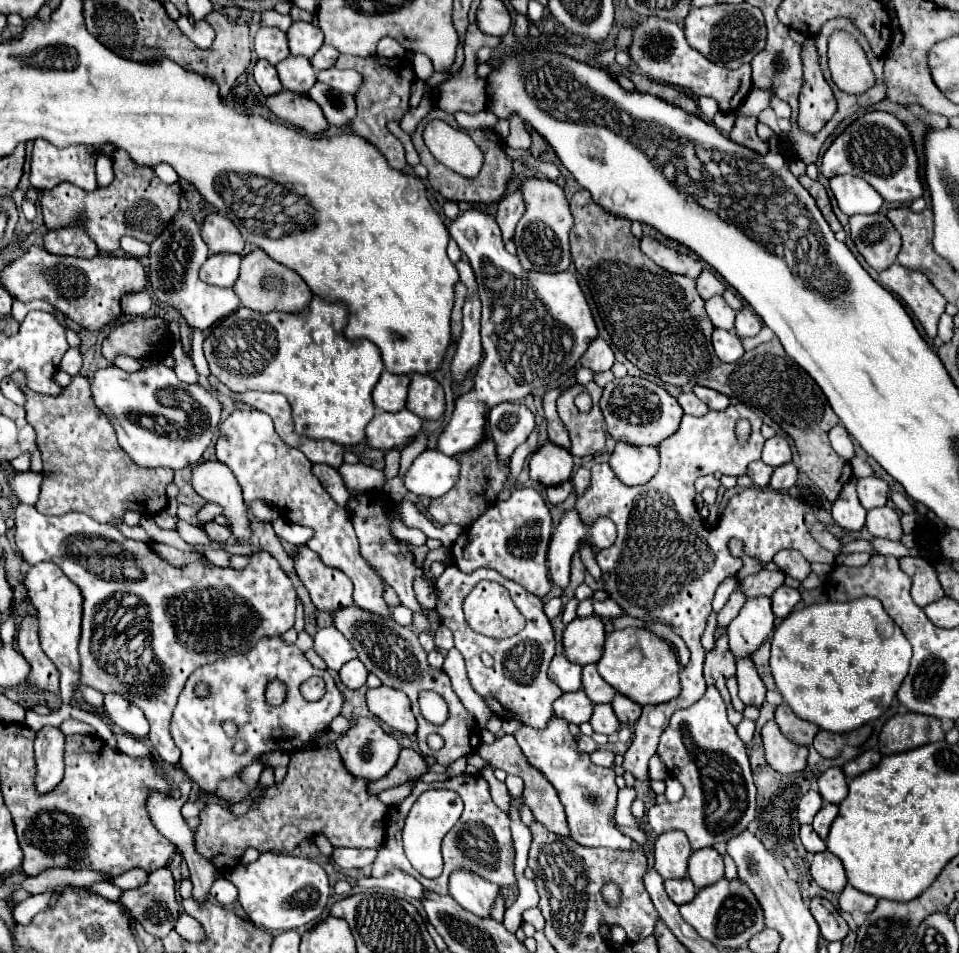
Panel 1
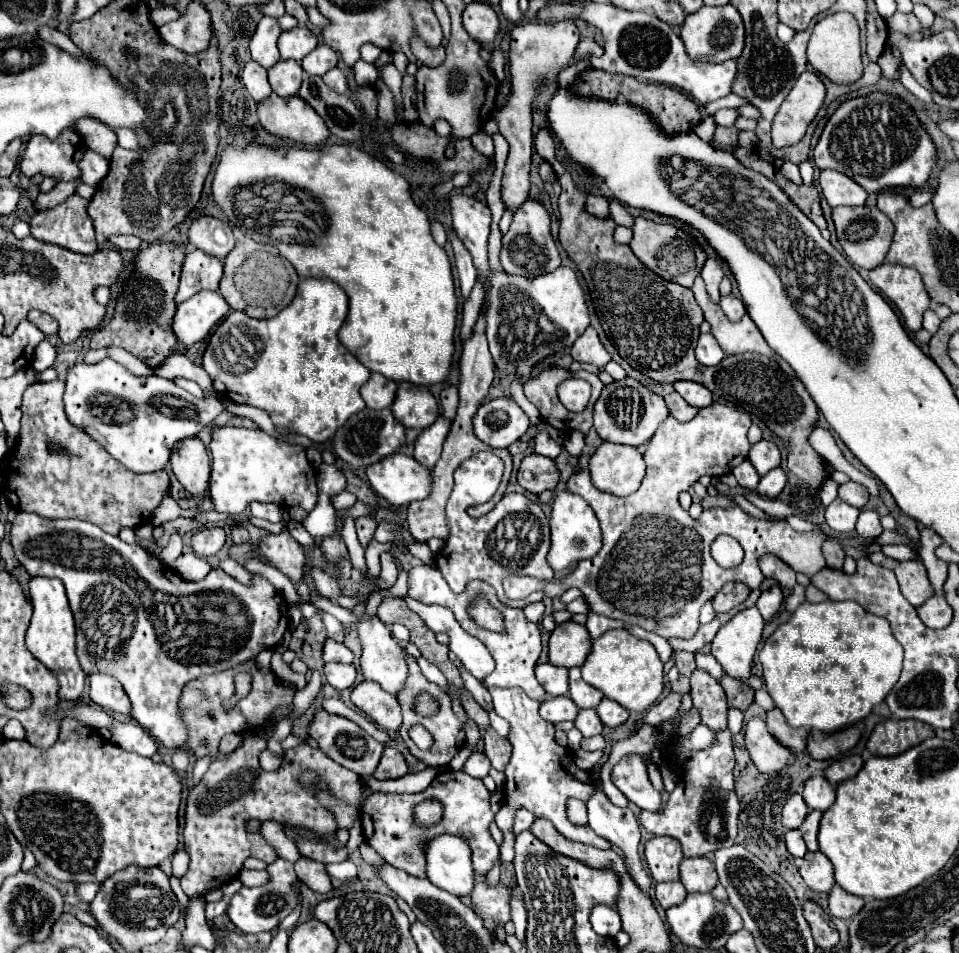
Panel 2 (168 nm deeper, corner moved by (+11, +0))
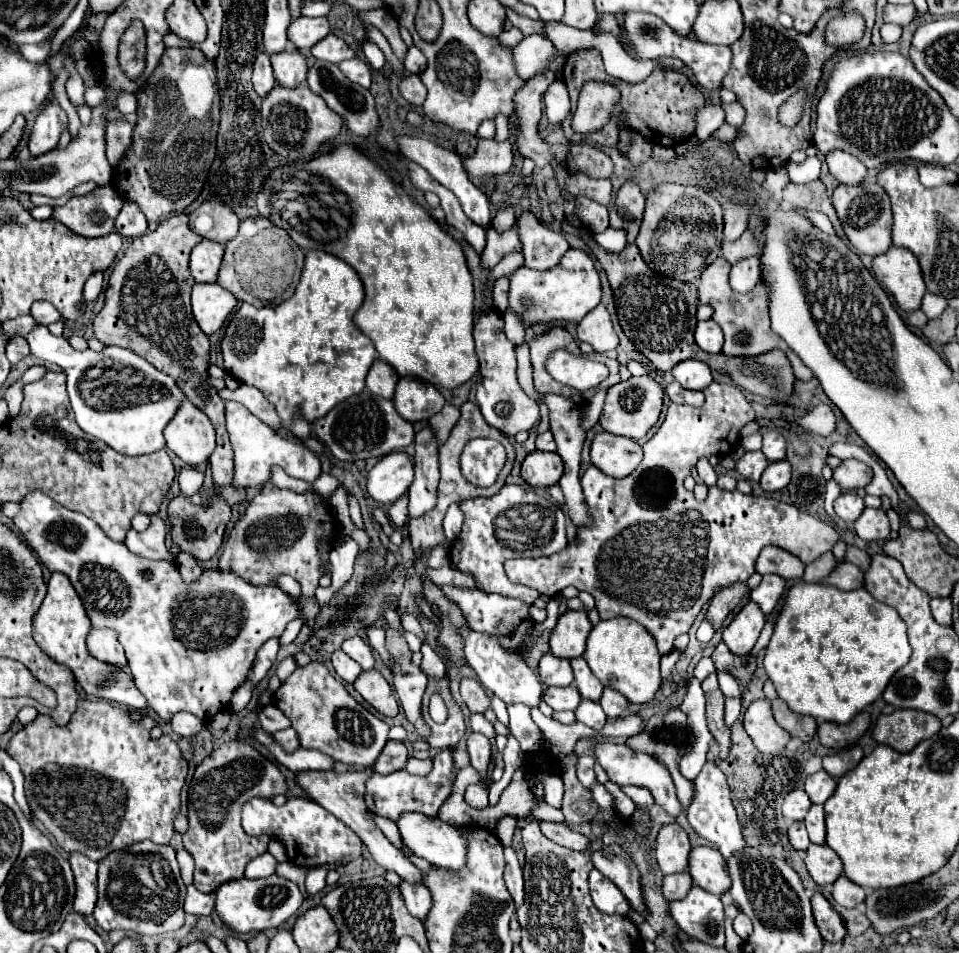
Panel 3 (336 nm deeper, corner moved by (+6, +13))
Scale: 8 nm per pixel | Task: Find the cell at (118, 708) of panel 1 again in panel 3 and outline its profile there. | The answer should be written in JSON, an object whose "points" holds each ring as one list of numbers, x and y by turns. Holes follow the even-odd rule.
{"points":[[91,629,87,637,89,653,95,659,101,659,101,663,109,663,113,667,127,667,127,659,123,655,123,647,117,641,115,631,111,629]]}

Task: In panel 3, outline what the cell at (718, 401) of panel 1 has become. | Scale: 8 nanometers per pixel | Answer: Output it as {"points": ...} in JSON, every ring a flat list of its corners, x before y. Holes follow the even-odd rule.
{"points":[[697,359,681,361,679,365,673,367,671,373,685,389,693,389,693,391,703,391,705,387,709,387,713,383,711,369]]}

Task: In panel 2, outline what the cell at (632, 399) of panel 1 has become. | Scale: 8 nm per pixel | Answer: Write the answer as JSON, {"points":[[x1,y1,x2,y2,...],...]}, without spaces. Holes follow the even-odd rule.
{"points":[[624,378,608,384,602,390,602,396,594,406,594,430,604,442,642,446,654,436,656,428,666,416,668,416,668,408,662,396,650,392,634,378]]}

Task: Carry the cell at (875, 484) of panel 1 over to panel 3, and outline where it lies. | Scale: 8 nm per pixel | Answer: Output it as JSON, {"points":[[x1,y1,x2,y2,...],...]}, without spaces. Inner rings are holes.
{"points":[[847,459,843,461,835,471,833,471,833,479,843,487,843,489,863,489,869,485,873,473,871,469,855,459]]}

